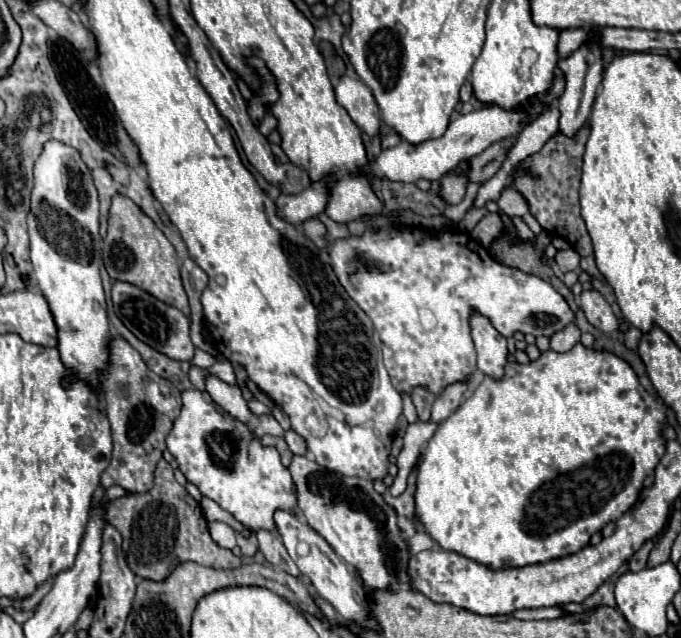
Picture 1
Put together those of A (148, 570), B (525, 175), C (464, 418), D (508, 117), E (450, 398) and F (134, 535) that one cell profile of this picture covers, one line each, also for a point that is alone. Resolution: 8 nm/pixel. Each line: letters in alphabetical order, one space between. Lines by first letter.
A F
B
C
D
E

